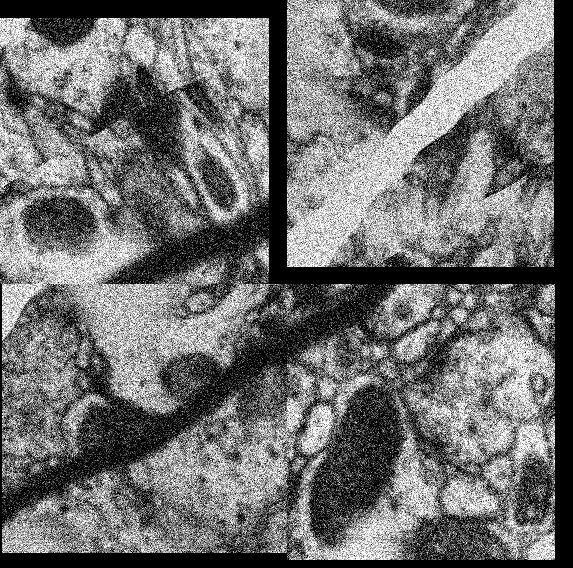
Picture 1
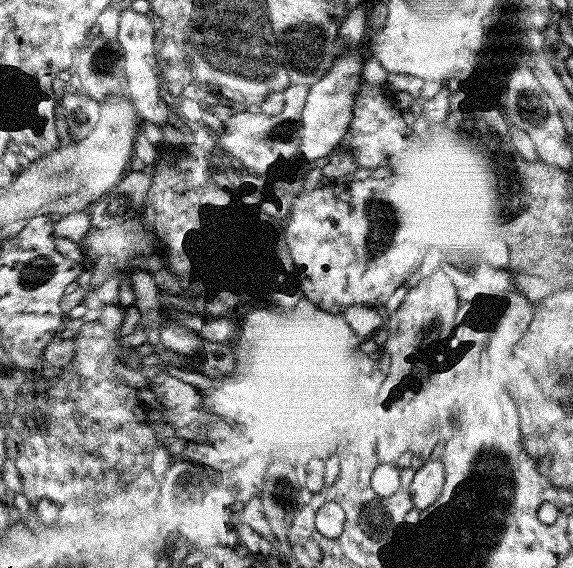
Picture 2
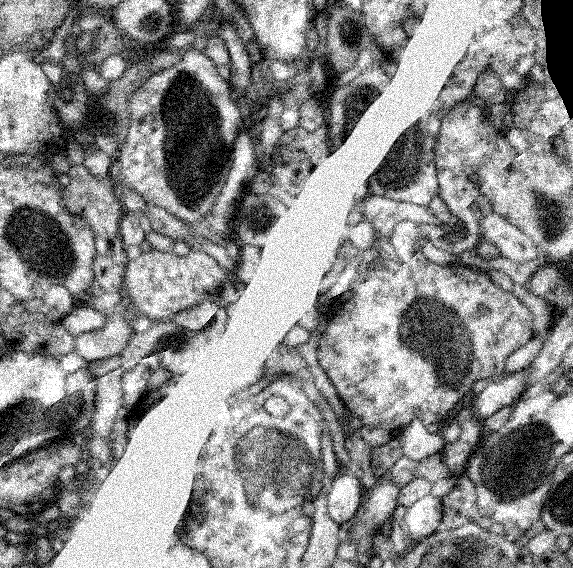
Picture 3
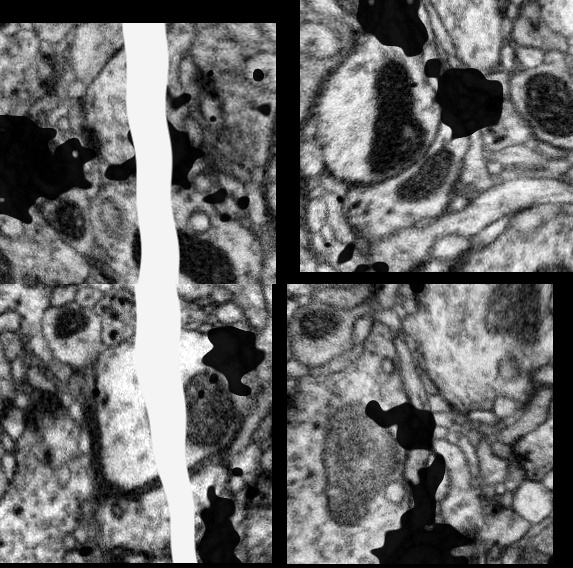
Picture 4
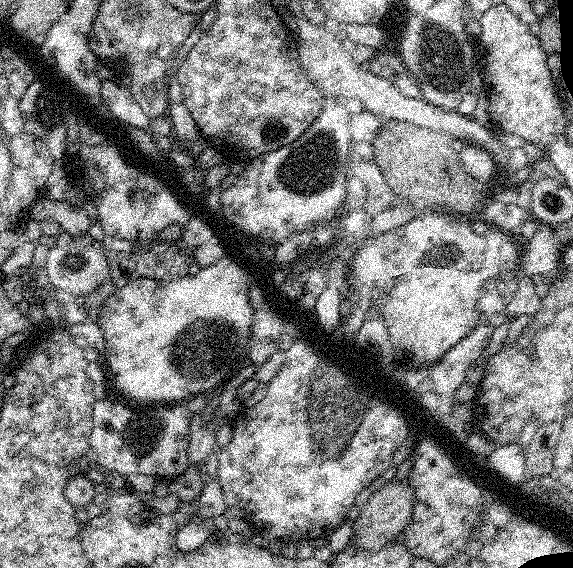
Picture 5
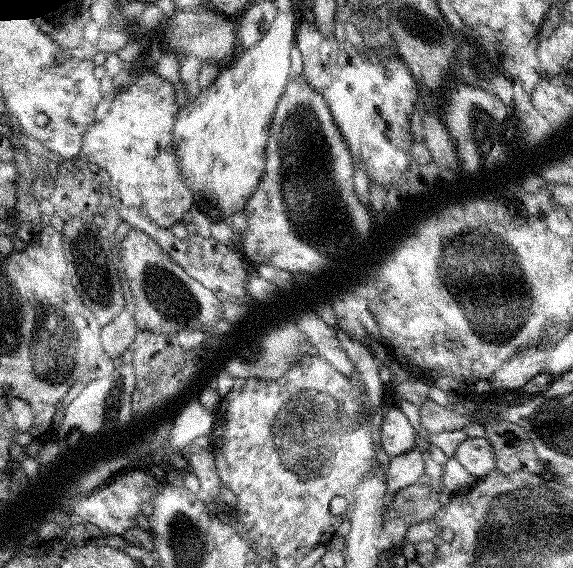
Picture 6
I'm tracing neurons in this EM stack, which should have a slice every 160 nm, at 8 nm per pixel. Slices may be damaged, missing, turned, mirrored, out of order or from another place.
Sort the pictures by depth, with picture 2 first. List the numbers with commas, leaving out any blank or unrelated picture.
2, 1, 5, 4, 3, 6

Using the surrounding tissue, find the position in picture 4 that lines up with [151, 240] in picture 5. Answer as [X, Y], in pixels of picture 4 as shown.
[208, 302]

